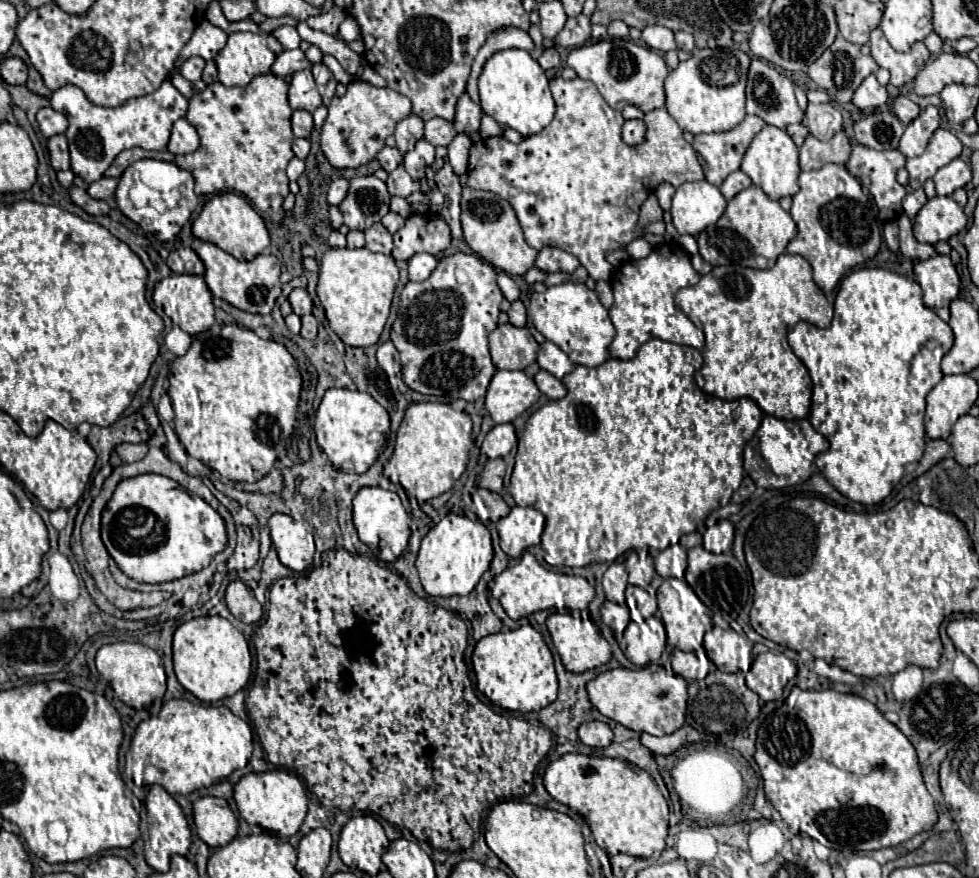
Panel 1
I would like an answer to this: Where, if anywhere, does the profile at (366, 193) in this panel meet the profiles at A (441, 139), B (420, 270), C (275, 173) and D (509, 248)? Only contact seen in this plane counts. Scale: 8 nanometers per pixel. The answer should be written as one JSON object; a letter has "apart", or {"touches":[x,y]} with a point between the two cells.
{"A":"apart","B":"apart","C":"apart","D":"apart"}

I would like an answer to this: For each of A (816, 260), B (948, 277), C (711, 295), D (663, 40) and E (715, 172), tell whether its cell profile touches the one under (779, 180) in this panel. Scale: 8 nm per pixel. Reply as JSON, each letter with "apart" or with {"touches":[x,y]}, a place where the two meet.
{"A":{"touches":[797,184]},"B":"apart","C":"apart","D":"apart","E":{"touches":[749,144]}}

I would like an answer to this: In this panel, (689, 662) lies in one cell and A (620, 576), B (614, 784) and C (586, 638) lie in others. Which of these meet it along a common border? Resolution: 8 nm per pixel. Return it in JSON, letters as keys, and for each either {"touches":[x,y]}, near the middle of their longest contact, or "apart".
{"A":"apart","B":"apart","C":"apart"}

